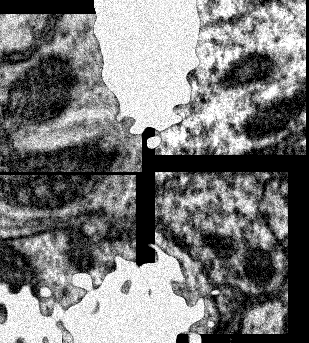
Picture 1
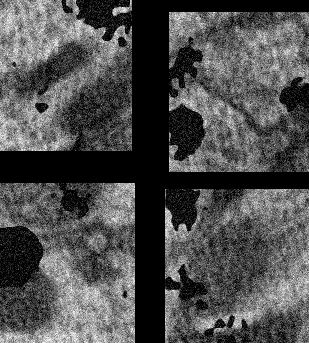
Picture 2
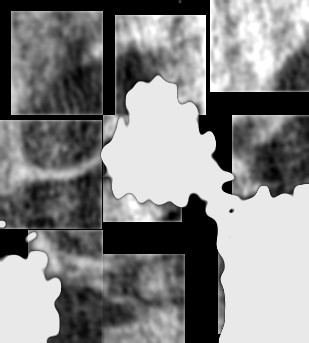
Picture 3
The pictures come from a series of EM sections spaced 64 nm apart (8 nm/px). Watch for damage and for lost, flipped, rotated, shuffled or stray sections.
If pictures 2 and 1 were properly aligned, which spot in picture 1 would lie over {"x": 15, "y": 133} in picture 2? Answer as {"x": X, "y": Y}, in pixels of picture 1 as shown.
{"x": 193, "y": 136}

